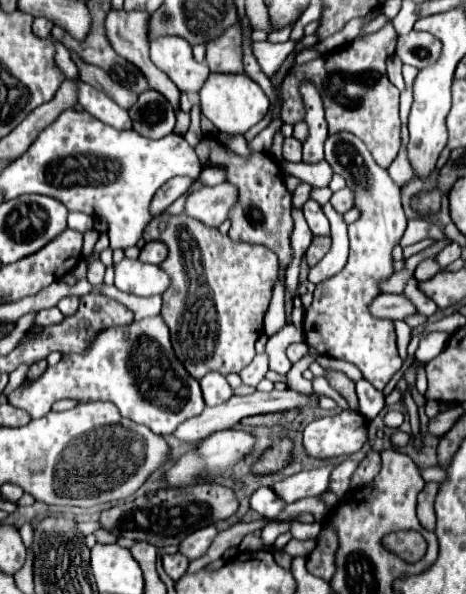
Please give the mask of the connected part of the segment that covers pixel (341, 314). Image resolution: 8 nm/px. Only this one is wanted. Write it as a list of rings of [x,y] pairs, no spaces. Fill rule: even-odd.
[[[349,131],[333,133],[325,141],[325,159],[335,173],[343,175],[347,187],[355,191],[355,207],[361,209],[359,221],[349,225],[349,259],[347,265],[315,289],[315,299],[305,311],[305,341],[318,353],[357,365],[363,377],[377,389],[383,389],[401,369],[397,353],[397,335],[389,319],[375,319],[367,307],[379,295],[379,279],[393,273],[391,249],[403,237],[407,219],[401,207],[399,187],[391,181],[387,169],[373,161],[373,155],[359,137]]]

